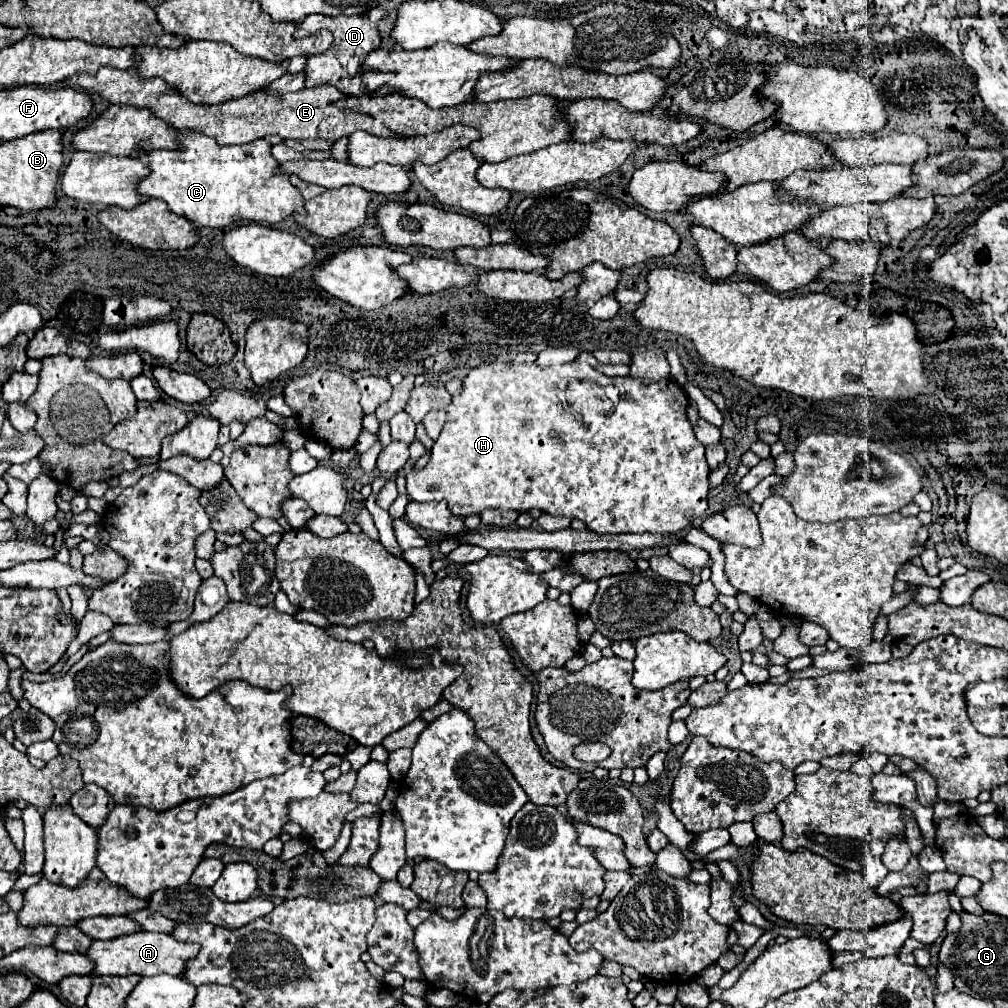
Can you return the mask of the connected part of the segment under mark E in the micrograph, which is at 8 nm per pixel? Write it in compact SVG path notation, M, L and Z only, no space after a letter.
M103 66L95 76L73 76L65 80L71 88L81 90L93 90L111 104L117 106L137 106L137 108L149 108L153 114L157 114L161 120L173 124L179 130L195 130L205 136L211 136L217 140L219 146L227 144L245 144L253 142L257 138L265 138L269 134L279 134L281 138L293 138L293 140L339 140L343 136L349 136L355 130L365 130L375 136L383 138L399 138L399 134L391 132L383 124L377 124L371 116L365 112L355 112L349 108L331 110L331 104L347 102L349 96L343 92L337 92L337 88L331 86L319 86L319 88L303 88L299 92L291 94L275 94L275 92L257 92L249 94L245 98L231 100L227 104L191 104L189 100L183 100L175 88L167 88L165 80L159 78L147 78L143 80L139 72L133 70L117 70Z

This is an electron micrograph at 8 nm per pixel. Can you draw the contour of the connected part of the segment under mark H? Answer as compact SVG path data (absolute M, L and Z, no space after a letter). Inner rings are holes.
M489 362L469 370L463 378L463 388L447 406L445 426L431 448L427 466L407 472L407 494L417 502L445 500L457 516L487 508L517 512L539 508L551 516L579 518L597 534L677 534L705 514L711 472L705 462L705 446L695 438L687 420L687 406L689 398L683 386L671 378L643 384L629 376L607 378L581 362L547 368ZM577 380L619 388L619 404L611 401L613 410L607 414L573 412L563 390Z

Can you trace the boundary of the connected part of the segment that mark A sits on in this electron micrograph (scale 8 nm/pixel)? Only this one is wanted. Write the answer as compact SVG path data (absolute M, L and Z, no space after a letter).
M137 932L129 936L119 936L117 940L95 940L87 952L87 956L95 962L93 976L109 974L109 976L129 976L129 974L139 974L139 976L155 976L155 974L171 974L181 978L187 960L195 958L199 954L199 944L189 944L189 942L179 942L169 934L159 934L159 932Z

